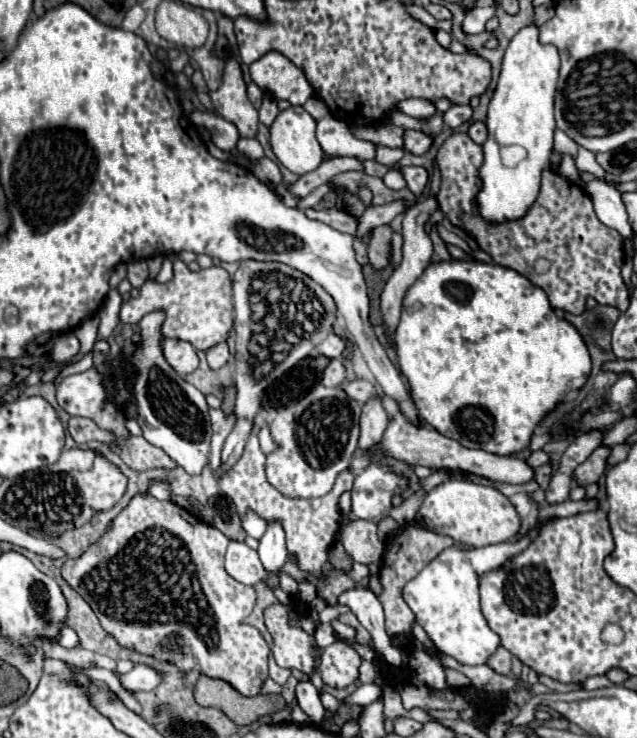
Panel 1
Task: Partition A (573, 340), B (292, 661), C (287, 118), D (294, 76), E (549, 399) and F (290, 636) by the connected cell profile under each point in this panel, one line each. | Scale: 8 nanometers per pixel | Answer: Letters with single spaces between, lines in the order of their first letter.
A E
B F
C
D

